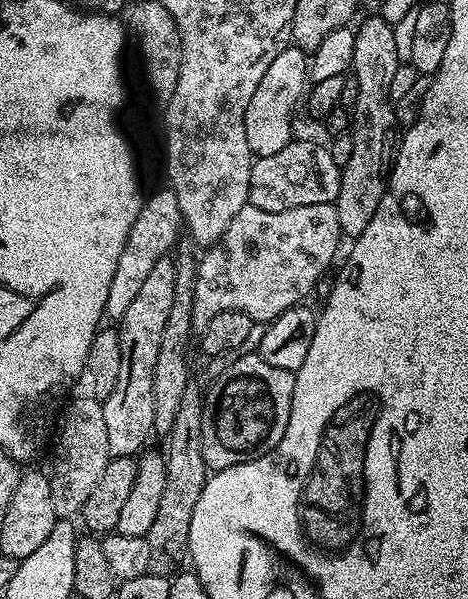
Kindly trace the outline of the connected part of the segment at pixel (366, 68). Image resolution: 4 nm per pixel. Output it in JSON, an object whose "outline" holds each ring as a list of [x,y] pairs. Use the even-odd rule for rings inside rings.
{"outline":[[[367,16],[360,26],[354,27],[355,39],[353,40],[353,52],[351,53],[351,70],[358,84],[355,105],[350,111],[351,129],[349,131],[353,140],[353,153],[349,156],[349,164],[342,167],[340,176],[340,194],[334,204],[337,208],[337,224],[340,235],[354,240],[361,232],[365,232],[369,220],[377,212],[377,204],[381,204],[381,196],[387,190],[387,176],[391,173],[391,163],[395,160],[395,151],[401,137],[401,127],[392,98],[390,96],[390,80],[396,75],[401,60],[397,56],[397,40],[395,28],[392,23],[378,16]]]}

